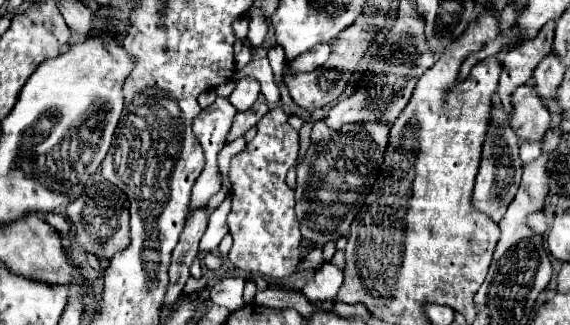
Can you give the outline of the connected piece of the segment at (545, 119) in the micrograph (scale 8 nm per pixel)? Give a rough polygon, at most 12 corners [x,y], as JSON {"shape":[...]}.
{"shape":[[531,86],[511,96],[511,130],[539,142],[551,122]]}

